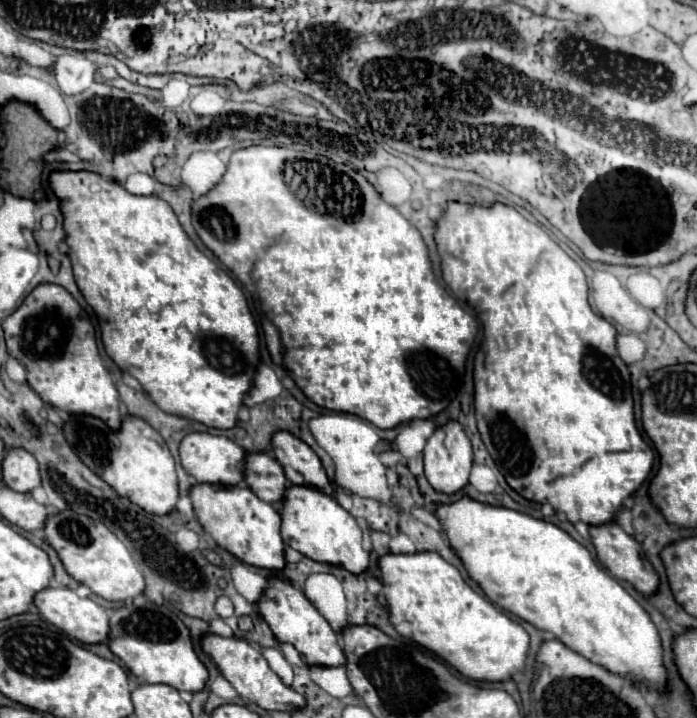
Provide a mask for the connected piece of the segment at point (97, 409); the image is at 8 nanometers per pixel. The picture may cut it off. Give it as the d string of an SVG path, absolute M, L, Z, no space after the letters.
M52 283L38 285L24 303L4 319L2 329L8 355L24 365L28 385L44 403L70 415L94 415L110 429L120 429L120 399L116 385L100 359L94 325L88 313L64 287Z

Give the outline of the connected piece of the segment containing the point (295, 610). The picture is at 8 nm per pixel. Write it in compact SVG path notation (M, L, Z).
M272 579L270 587L258 601L258 609L260 609L260 615L266 619L266 623L270 625L270 629L274 631L276 639L280 643L294 645L296 651L300 653L302 661L308 667L314 667L314 665L316 667L342 667L342 665L346 665L346 653L344 653L344 647L340 645L338 633L334 633L330 629L330 623L306 599L306 595L300 589L296 589L294 585L290 585L288 581Z

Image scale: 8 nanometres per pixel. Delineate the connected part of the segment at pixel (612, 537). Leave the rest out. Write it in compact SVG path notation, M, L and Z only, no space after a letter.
M606 523L606 525L598 525L598 527L590 527L590 535L592 535L592 543L596 547L596 553L598 553L600 563L616 579L628 581L636 591L640 591L644 595L652 595L654 591L658 591L660 577L658 577L656 569L652 567L652 563L644 557L642 545L634 537L630 537L618 523Z

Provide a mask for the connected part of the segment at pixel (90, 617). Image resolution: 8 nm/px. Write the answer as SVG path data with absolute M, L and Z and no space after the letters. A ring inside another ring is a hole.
M48 587L34 597L34 605L40 609L40 613L46 617L48 623L64 631L68 637L78 639L80 643L86 643L86 645L106 643L106 637L110 633L110 619L106 609L94 603L92 599L80 599L72 589Z

